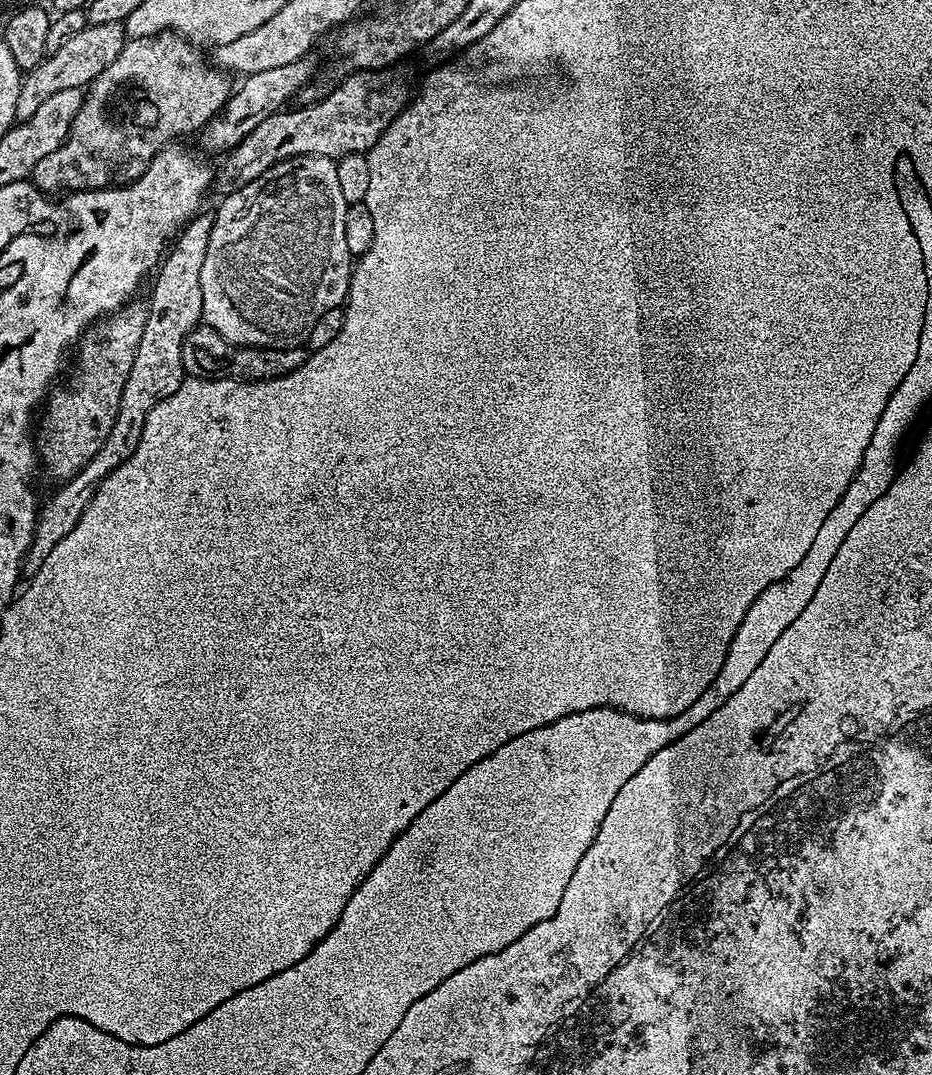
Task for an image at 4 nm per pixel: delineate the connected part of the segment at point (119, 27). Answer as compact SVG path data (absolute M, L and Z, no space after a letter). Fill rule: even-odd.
M106 22L106 26L89 24L88 27L78 30L70 42L64 43L59 50L47 53L38 66L34 66L29 72L23 73L20 89L18 90L18 106L16 107L17 121L28 120L46 102L46 98L51 98L58 94L58 90L81 90L87 89L92 81L110 66L118 58L118 54L124 49L126 43L126 33L123 24Z

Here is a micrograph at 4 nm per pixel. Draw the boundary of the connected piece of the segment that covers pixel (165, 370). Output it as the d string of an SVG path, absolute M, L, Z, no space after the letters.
M207 210L201 211L199 214L193 216L190 223L178 233L175 240L171 241L170 247L165 251L158 267L155 269L154 277L156 281L152 284L152 293L146 296L146 303L148 305L148 313L146 314L146 326L142 330L142 342L138 342L138 354L134 354L134 366L130 366L130 378L126 378L126 386L122 390L122 402L118 402L118 418L114 418L114 426L110 429L110 435L107 436L106 442L102 442L102 450L98 450L98 454L94 454L94 458L90 462L86 462L86 466L82 466L82 470L78 470L78 474L74 474L70 479L63 481L59 485L60 488L48 501L41 503L38 508L38 515L36 518L36 533L32 535L32 547L28 549L28 555L24 557L22 565L22 572L25 577L30 578L35 572L39 572L43 564L48 563L48 555L50 550L54 550L58 546L58 542L62 542L62 538L66 538L66 534L70 534L70 530L74 530L74 526L78 526L78 518L86 515L86 509L90 501L93 500L96 494L98 485L103 484L107 476L112 475L112 472L122 466L122 462L126 462L126 458L130 458L130 454L134 454L144 439L144 427L146 426L146 414L150 414L150 410L154 410L154 406L158 406L158 402L162 402L166 398L170 398L170 394L176 393L178 386L182 386L182 382L186 379L186 373L182 366L182 342L188 337L188 332L194 330L197 324L201 323L204 311L202 310L202 266L206 259L206 250L210 246L210 230L212 229L213 213Z

